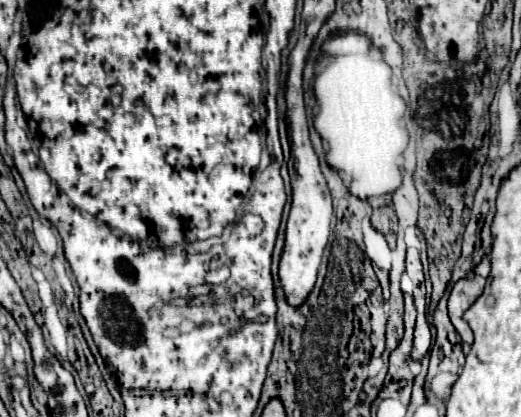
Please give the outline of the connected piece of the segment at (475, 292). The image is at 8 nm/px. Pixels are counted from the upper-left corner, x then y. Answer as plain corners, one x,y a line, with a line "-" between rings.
468,275
464,279
460,279
452,293
450,293
450,299
448,299
448,313
450,313
450,319
452,319
452,325
456,327
458,335
462,337
462,341
466,345
472,345
474,341
474,335
472,335
472,329
470,325
464,321
464,313
472,307
472,303
482,295
482,289
484,289
484,277
480,275

